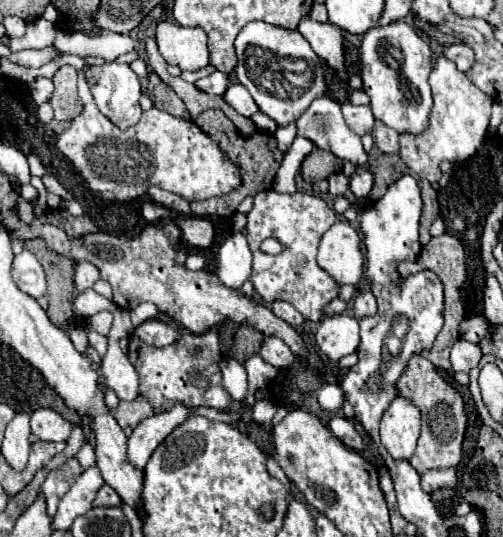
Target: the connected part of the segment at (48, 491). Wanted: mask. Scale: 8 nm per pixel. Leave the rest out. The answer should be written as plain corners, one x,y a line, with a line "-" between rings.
70,458
66,460
62,466
58,466
56,470
52,470
42,488
40,488
40,494
44,496
46,500
46,512
48,516
54,516
56,514
56,506
60,502
60,498
68,492
68,488
72,486
72,482
76,482
76,478
82,474
82,466
78,464
76,458

